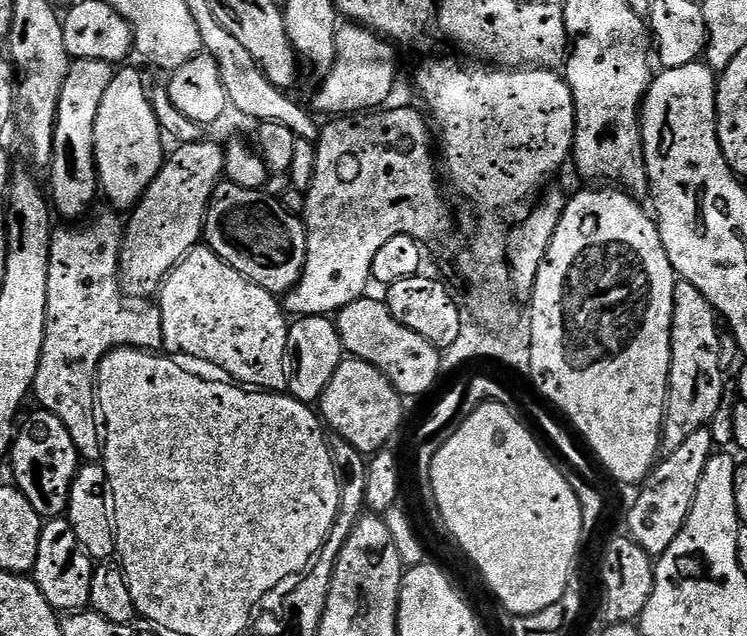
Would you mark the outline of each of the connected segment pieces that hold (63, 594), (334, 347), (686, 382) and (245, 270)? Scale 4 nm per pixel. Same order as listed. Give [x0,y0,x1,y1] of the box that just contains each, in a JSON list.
[[30,518,94,614],[284,316,346,406],[662,282,726,453],[203,182,308,294]]

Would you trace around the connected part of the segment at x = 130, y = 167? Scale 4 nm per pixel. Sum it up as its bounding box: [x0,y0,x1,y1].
[94,67,166,209]

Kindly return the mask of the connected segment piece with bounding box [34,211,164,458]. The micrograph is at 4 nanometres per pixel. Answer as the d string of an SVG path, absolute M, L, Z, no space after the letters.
M115 211L112 212L104 212L101 216L94 217L93 220L85 219L75 226L64 226L68 228L57 227L52 233L52 241L50 242L50 278L46 297L45 341L42 342L41 360L38 362L34 398L36 396L37 402L40 403L37 405L39 405L43 411L57 416L62 422L62 426L66 426L66 430L70 430L70 438L74 438L74 446L80 451L81 457L84 458L95 457L92 455L94 455L95 452L97 455L102 448L102 436L98 431L98 401L96 399L96 373L100 370L101 362L103 362L111 352L115 352L117 348L138 348L156 354L164 347L162 318L160 317L159 307L152 306L152 308L144 308L148 306L136 306L140 308L131 308L131 306L128 305L131 303L129 303L124 295L122 273L120 270L120 249L124 246L124 229L126 224L123 219L119 220L119 218L115 216L115 214L117 215Z

